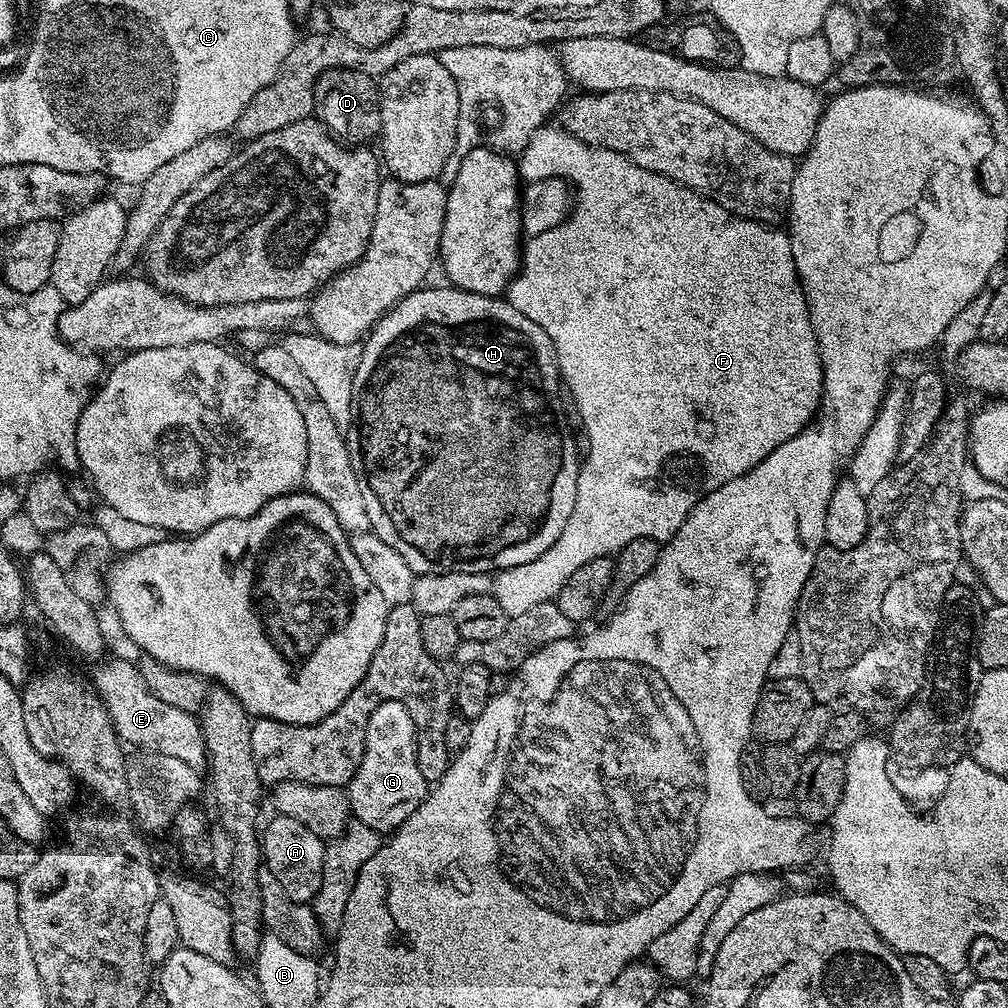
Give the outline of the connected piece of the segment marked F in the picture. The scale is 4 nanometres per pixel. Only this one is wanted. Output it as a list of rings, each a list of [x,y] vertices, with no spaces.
[[[545,124],[536,131],[534,138],[530,138],[523,152],[519,153],[518,171],[524,182],[545,180],[551,176],[567,180],[574,189],[574,207],[561,224],[554,226],[554,230],[527,237],[522,248],[520,271],[508,284],[506,299],[510,306],[514,306],[514,310],[518,310],[518,314],[526,314],[530,322],[538,322],[538,326],[550,334],[563,387],[567,395],[568,392],[572,395],[580,411],[580,420],[584,423],[584,432],[588,435],[588,457],[585,455],[580,465],[574,510],[570,510],[570,522],[566,522],[566,530],[558,534],[558,542],[554,542],[546,554],[534,558],[534,562],[502,568],[495,573],[491,595],[495,596],[498,606],[506,610],[509,618],[526,614],[526,610],[530,610],[530,606],[538,606],[538,602],[555,601],[558,590],[566,586],[574,570],[586,566],[586,562],[594,562],[594,558],[612,556],[634,538],[650,538],[661,542],[671,540],[682,522],[686,522],[690,510],[694,510],[696,503],[706,494],[718,490],[718,486],[726,486],[726,482],[734,482],[734,478],[758,466],[758,462],[762,462],[770,450],[782,446],[782,442],[794,438],[794,434],[808,427],[817,415],[820,398],[824,395],[822,362],[787,231],[780,229],[779,232],[779,227],[736,216],[708,197],[654,170],[638,166],[628,156],[614,150],[592,148],[574,138],[564,127],[556,125],[555,128],[554,124]]]

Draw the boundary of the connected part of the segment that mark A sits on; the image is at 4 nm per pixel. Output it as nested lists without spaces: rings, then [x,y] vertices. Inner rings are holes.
[[[273,815],[273,820],[262,828],[262,860],[278,878],[278,886],[294,902],[306,904],[316,899],[322,886],[322,866],[324,865],[325,841],[314,830],[310,830],[298,818]]]

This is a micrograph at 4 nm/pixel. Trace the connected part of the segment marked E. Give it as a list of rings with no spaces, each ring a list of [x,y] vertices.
[[[108,660],[97,663],[90,675],[90,683],[99,696],[125,745],[137,744],[137,749],[157,752],[170,758],[182,758],[186,766],[197,770],[209,767],[208,751],[200,721],[191,711],[162,702],[152,693],[139,667],[128,660]]]

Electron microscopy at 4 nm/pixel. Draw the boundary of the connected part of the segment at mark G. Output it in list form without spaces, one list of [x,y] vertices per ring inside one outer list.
[[[381,700],[373,707],[368,716],[366,726],[366,746],[362,754],[362,762],[346,785],[348,794],[348,807],[351,815],[359,823],[366,824],[375,832],[391,834],[395,832],[414,810],[428,797],[430,781],[422,778],[422,770],[418,766],[418,754],[416,753],[416,723],[407,706],[401,700]]]

